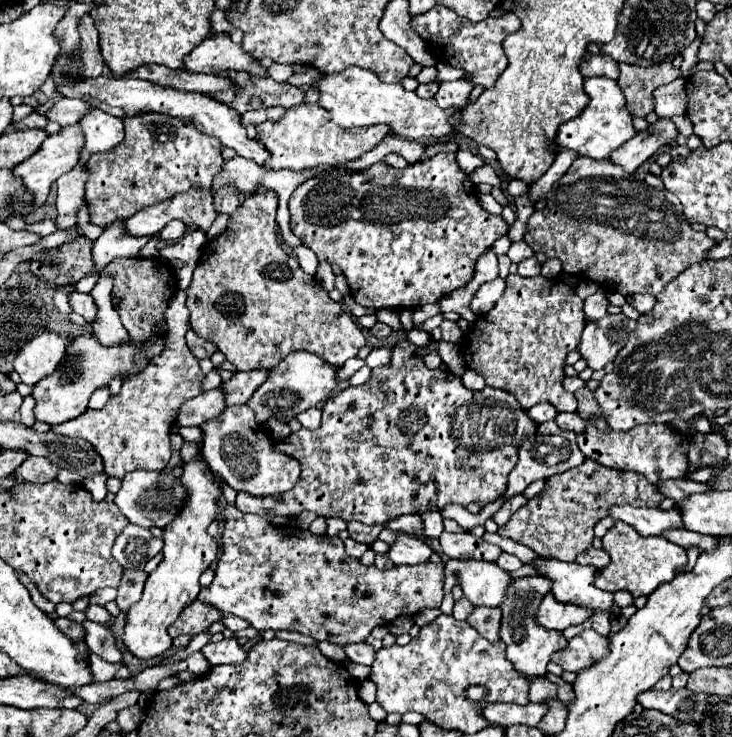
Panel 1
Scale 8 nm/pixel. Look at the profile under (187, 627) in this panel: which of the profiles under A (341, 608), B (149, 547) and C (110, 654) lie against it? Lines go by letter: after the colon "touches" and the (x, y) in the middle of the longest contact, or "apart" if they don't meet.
A: touches (209, 605)
B: apart
C: apart

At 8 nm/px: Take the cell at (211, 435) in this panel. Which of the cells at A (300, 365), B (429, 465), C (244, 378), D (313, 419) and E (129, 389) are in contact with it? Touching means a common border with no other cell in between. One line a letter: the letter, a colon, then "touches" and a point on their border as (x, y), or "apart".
A: touches (254, 414)
B: touches (284, 491)
C: touches (236, 404)
D: apart
E: apart

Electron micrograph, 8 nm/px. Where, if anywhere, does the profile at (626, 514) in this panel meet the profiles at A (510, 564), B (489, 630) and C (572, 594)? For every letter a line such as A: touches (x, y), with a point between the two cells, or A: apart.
A: apart
B: apart
C: apart

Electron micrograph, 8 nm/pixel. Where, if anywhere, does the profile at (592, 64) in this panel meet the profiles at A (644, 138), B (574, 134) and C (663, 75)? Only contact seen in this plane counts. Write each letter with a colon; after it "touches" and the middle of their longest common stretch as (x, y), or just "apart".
A: apart
B: touches (601, 76)
C: touches (618, 71)

